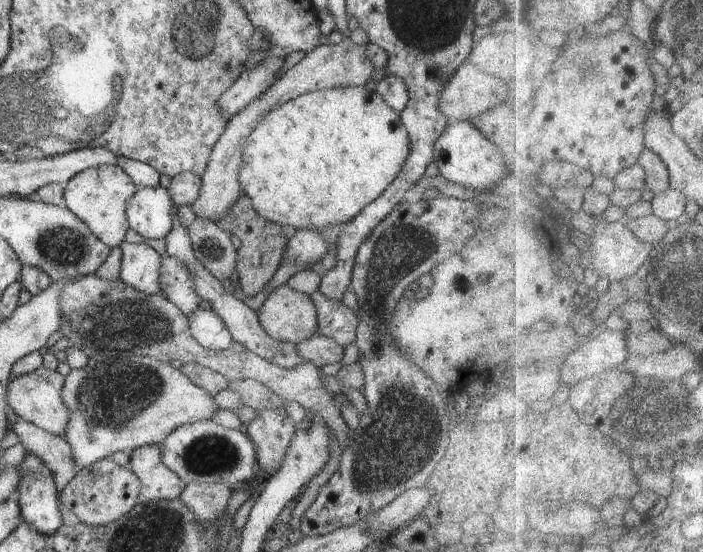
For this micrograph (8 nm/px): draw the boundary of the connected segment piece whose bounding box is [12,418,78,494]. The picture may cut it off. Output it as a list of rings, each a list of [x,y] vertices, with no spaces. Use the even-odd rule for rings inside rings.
[[[19,418],[13,424],[12,430],[26,453],[40,458],[40,462],[44,462],[44,466],[52,472],[58,493],[62,494],[62,490],[78,472],[76,464],[72,462],[67,440]]]

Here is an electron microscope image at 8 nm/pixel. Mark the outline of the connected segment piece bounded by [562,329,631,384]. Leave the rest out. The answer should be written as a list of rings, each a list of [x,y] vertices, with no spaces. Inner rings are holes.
[[[607,329],[594,340],[582,346],[582,350],[570,354],[564,368],[568,384],[578,384],[590,376],[624,365],[631,356],[628,346],[628,331]]]

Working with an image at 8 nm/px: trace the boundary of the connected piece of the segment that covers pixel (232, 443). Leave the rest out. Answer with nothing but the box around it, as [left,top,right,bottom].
[159,420,259,488]

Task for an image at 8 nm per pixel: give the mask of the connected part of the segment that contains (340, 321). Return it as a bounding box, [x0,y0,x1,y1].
[312,291,357,347]

